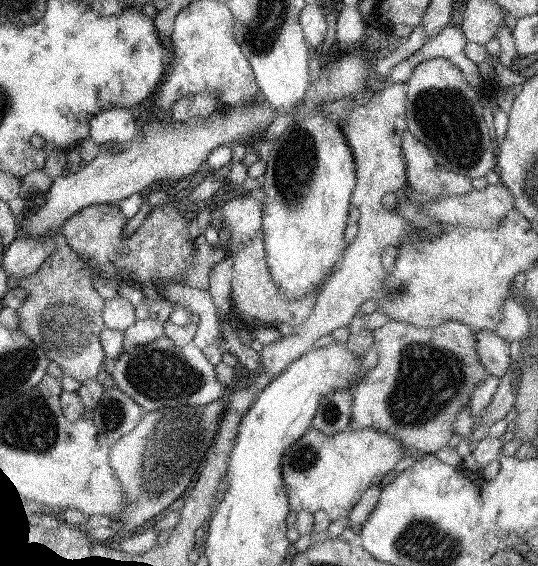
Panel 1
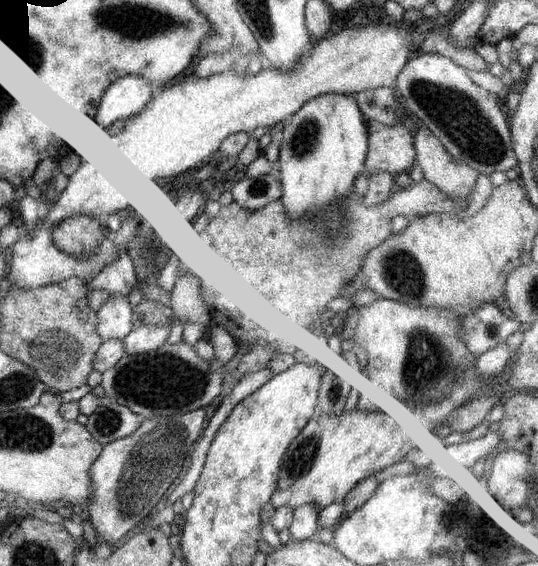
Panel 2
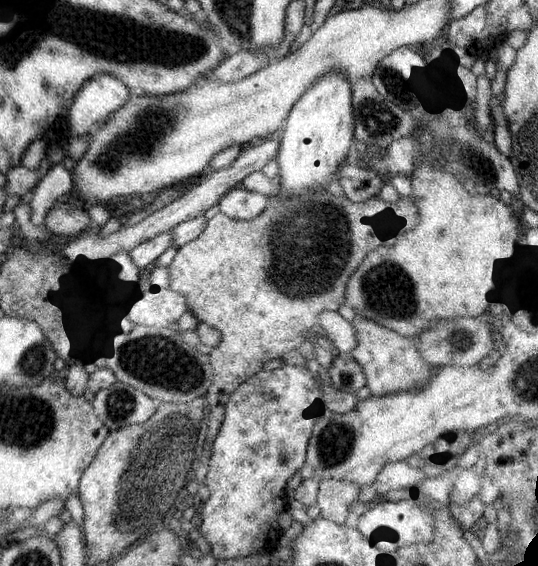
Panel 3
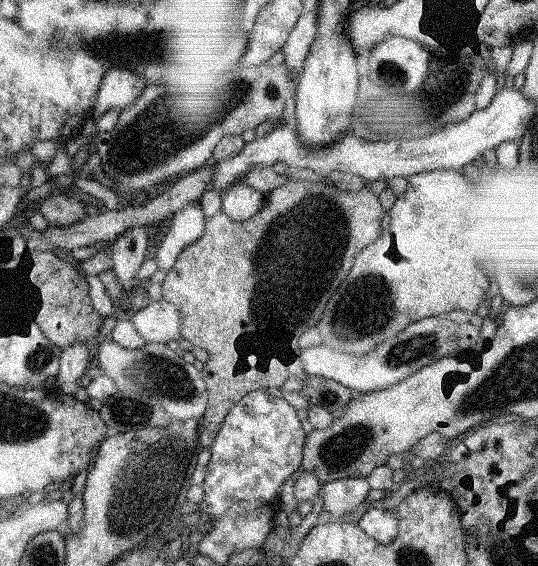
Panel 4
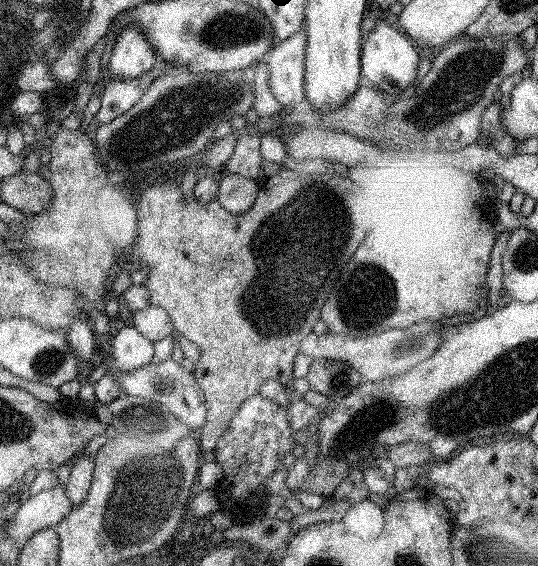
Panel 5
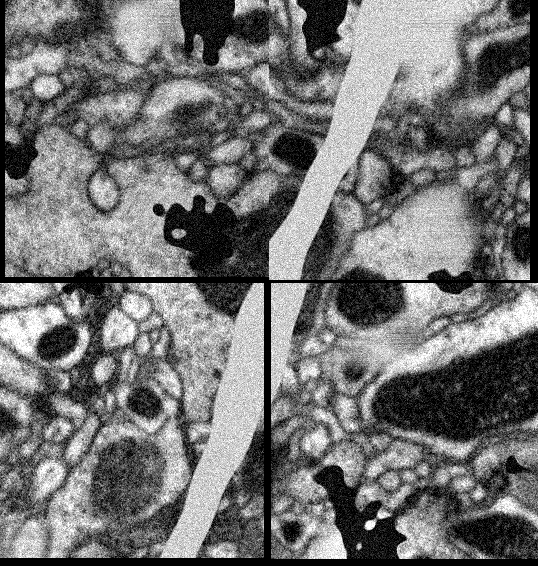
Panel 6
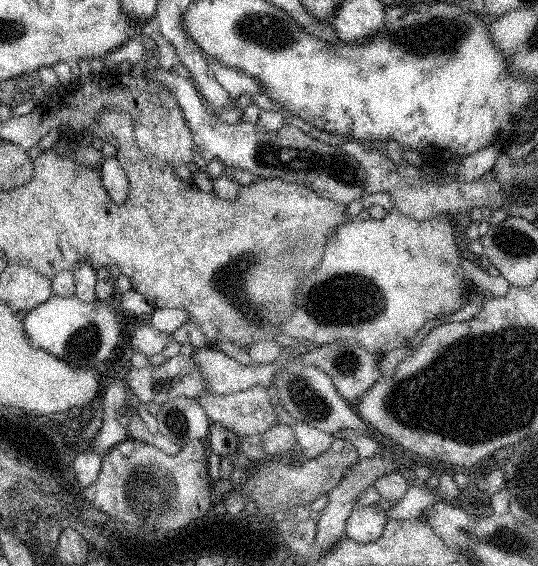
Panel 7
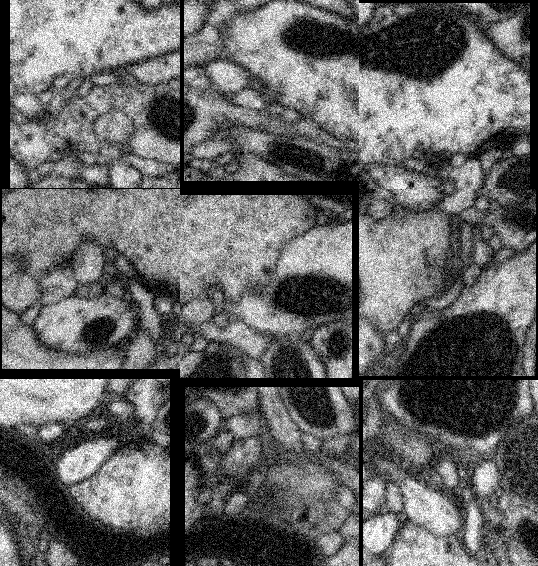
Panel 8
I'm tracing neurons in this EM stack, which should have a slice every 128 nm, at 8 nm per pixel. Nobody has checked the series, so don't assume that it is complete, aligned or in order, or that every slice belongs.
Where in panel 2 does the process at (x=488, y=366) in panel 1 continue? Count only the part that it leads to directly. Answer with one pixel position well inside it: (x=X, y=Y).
(x=488, y=328)

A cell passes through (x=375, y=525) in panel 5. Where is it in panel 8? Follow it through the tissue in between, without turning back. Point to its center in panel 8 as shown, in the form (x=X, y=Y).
(x=375, y=535)

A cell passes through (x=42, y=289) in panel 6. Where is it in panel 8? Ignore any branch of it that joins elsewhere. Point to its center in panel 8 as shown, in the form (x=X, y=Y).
(x=21, y=293)

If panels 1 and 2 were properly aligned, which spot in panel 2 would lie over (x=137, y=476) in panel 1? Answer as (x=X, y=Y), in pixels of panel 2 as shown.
(x=126, y=477)

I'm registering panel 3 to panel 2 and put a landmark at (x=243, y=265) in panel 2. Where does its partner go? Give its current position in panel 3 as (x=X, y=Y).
(x=230, y=275)

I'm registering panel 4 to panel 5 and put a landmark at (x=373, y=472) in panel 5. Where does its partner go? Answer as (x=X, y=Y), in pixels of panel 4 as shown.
(x=379, y=474)

